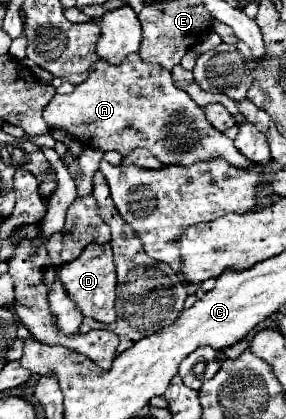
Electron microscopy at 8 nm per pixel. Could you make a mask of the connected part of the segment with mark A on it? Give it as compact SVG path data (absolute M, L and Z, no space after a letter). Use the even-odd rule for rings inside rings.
M132 54L132 56L128 56L128 60L124 60L124 64L118 64L118 66L114 66L114 64L108 64L108 62L104 62L104 60L100 60L100 62L96 62L96 64L92 64L92 68L90 68L90 74L88 74L88 80L86 82L82 82L82 84L78 84L76 88L74 88L74 92L72 94L56 94L52 100L50 100L50 104L44 108L44 120L46 120L46 124L48 124L48 128L50 130L62 130L62 132L66 132L68 136L74 136L76 140L80 140L86 148L100 148L100 150L116 150L116 152L120 152L122 156L126 156L130 150L134 150L134 148L148 148L164 166L182 166L182 168L190 168L192 164L196 164L196 162L210 162L210 160L216 160L216 158L222 158L222 160L226 160L228 164L232 164L234 168L242 168L242 170L252 170L254 166L258 166L258 164L254 164L254 162L250 162L250 160L246 160L246 156L242 156L240 152L238 152L238 148L234 146L234 142L228 138L228 136L224 136L222 132L218 132L210 122L208 122L208 118L206 118L206 114L204 114L204 110L182 90L182 88L178 88L174 82L172 82L172 74L166 70L166 68L162 68L160 64L150 64L150 62L144 62L138 54Z

